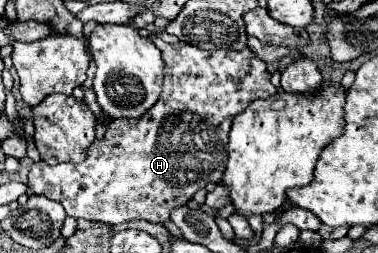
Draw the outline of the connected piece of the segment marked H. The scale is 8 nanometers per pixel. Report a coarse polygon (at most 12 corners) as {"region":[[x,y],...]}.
{"region":[[154,44],[164,86],[82,164],[36,162],[72,218],[166,224],[276,94],[248,46]]}

